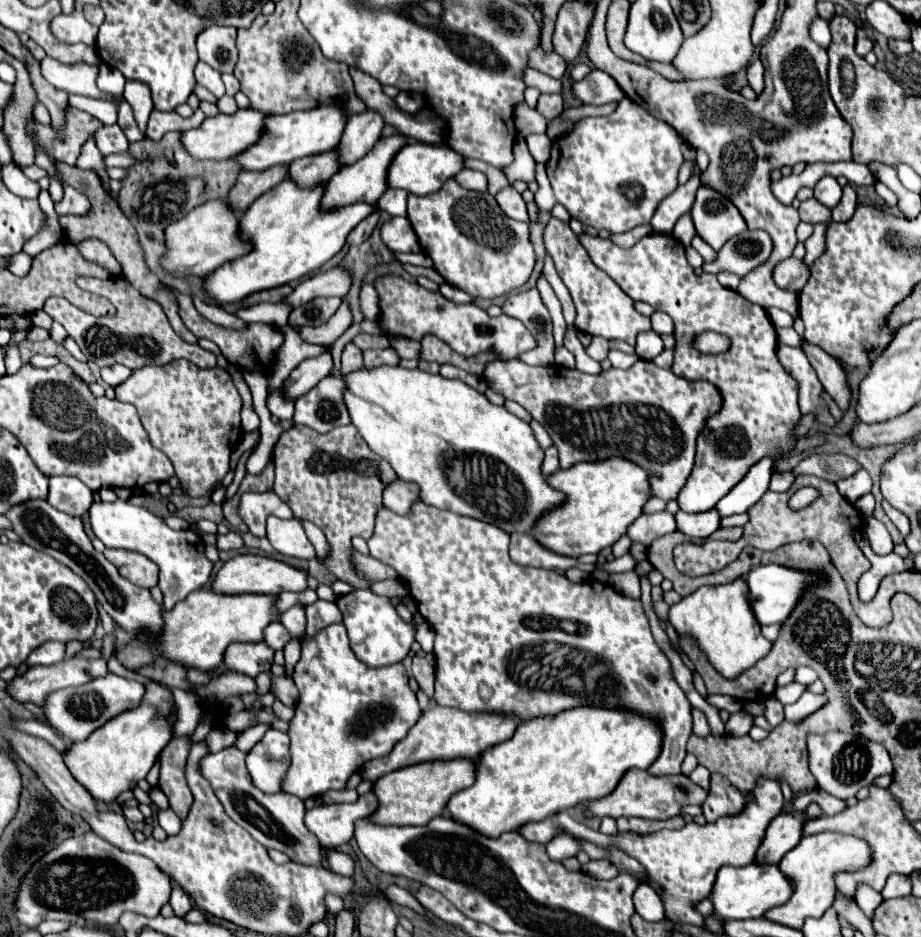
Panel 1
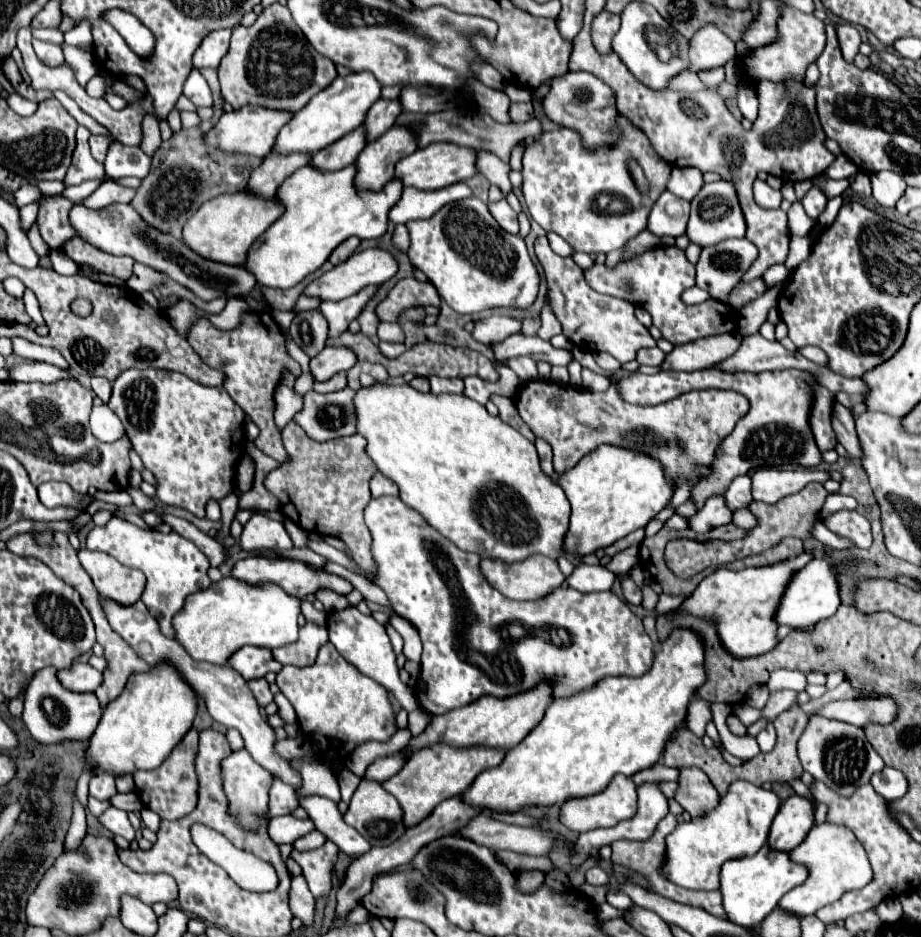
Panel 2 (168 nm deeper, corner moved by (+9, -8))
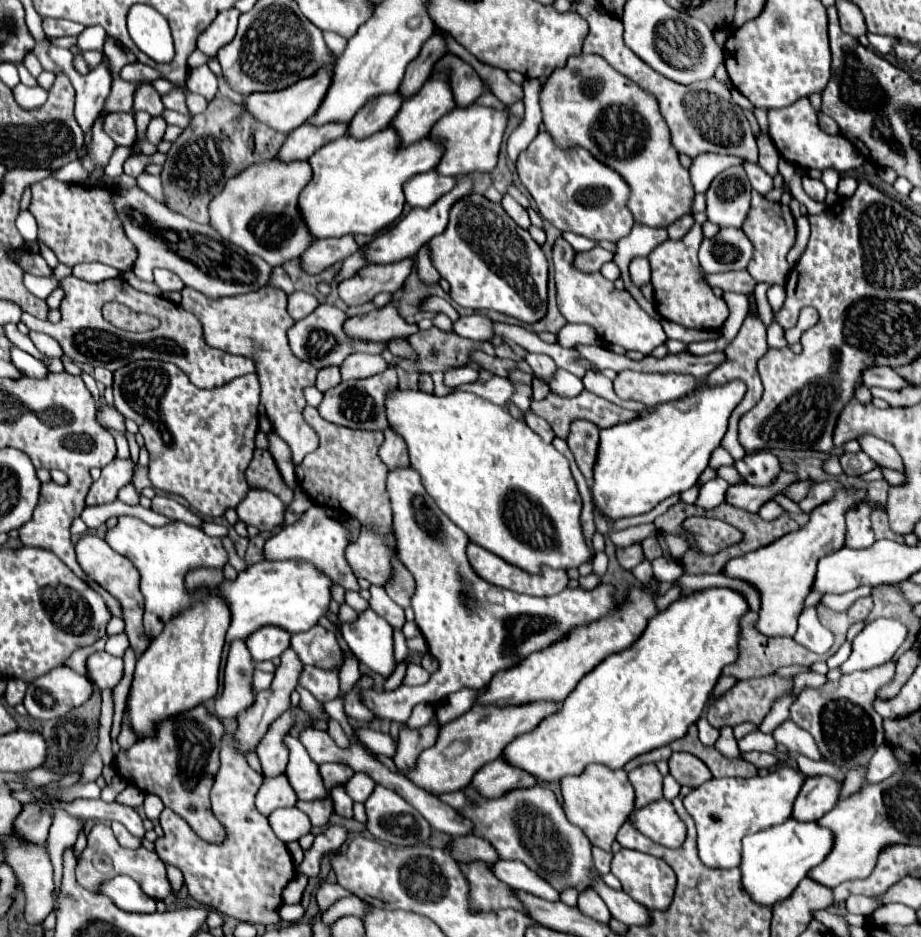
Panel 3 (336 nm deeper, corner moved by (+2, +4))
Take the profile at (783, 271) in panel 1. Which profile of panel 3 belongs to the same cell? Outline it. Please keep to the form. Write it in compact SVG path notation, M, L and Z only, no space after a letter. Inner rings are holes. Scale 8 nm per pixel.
M746 269L706 275L706 281L712 287L720 287L722 291L734 291L734 293L742 293L742 295L750 295L756 287L756 279L752 279L752 275Z

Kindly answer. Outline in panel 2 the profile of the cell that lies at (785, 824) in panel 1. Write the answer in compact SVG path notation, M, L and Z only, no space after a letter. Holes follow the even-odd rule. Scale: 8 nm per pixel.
M791 795L779 809L767 845L777 851L793 851L815 823L815 803L801 795Z

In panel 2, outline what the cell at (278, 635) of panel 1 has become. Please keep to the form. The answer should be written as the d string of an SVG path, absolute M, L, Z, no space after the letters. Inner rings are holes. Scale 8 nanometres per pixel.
M305 623L299 631L299 639L291 645L283 645L279 649L273 649L275 659L281 665L293 665L293 667L307 667L315 663L317 651L321 645L325 645L327 639L327 629L319 627L315 623Z

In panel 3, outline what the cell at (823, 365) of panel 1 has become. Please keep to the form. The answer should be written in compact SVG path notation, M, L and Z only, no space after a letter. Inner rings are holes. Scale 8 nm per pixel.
M860 435L858 437L858 443L862 447L862 451L874 459L878 465L882 467L890 467L890 469L896 469L896 471L902 471L902 463L900 463L900 455L894 451L894 447L878 437L872 437L872 435Z

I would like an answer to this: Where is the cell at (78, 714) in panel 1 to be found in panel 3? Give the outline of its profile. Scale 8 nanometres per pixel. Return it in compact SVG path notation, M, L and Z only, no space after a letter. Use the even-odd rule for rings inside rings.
M64 665L28 685L24 707L34 719L58 719L74 707L86 703L92 693L94 687L90 679Z

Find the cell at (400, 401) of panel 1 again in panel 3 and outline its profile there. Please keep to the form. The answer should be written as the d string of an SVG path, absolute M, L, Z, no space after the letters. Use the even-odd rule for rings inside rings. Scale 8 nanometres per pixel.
M396 387L386 395L386 419L390 429L404 439L410 465L418 471L426 493L472 543L528 573L540 573L542 565L552 569L572 569L590 559L580 527L582 499L566 457L550 443L544 443L524 421L514 419L504 407L466 391L438 397L420 389Z

